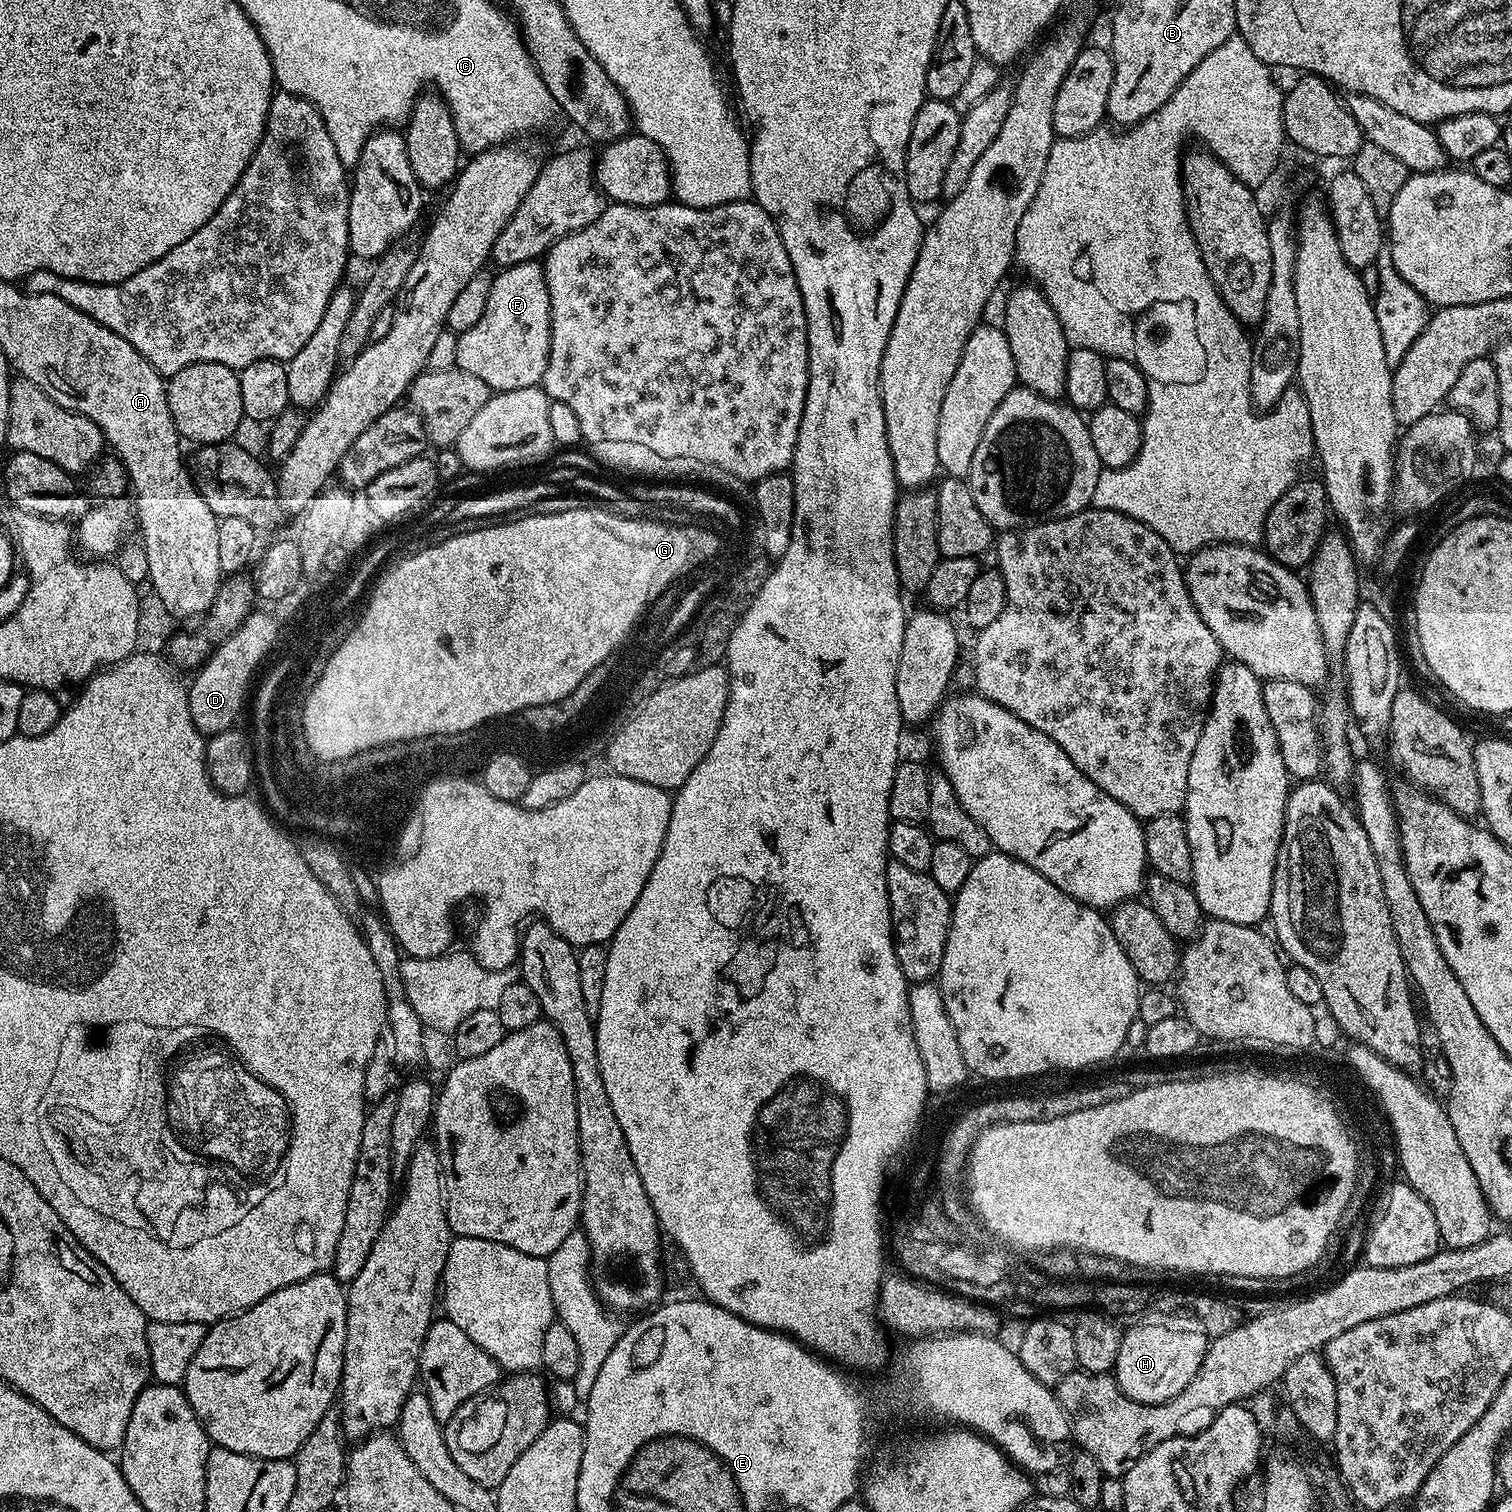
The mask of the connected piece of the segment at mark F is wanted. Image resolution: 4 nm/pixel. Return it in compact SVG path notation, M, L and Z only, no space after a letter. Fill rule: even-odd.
M527 260L503 269L499 275L490 286L486 314L470 330L459 333L456 367L482 378L493 393L535 388L543 381L552 337L550 294L544 269L537 261Z

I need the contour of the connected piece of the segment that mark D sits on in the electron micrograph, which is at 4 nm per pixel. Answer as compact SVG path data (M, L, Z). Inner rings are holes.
M253 610L248 613L248 617L238 625L235 630L228 636L223 637L213 647L209 657L195 669L196 676L187 685L188 689L188 709L190 710L190 718L194 722L196 729L200 731L200 735L207 738L218 734L219 732L229 731L233 727L232 724L240 716L240 711L245 711L246 701L249 699L250 691L248 687L252 684L252 679L256 676L256 671L260 668L260 663L268 656L268 651L276 644L276 639L280 636L280 624L268 612L259 612Z

